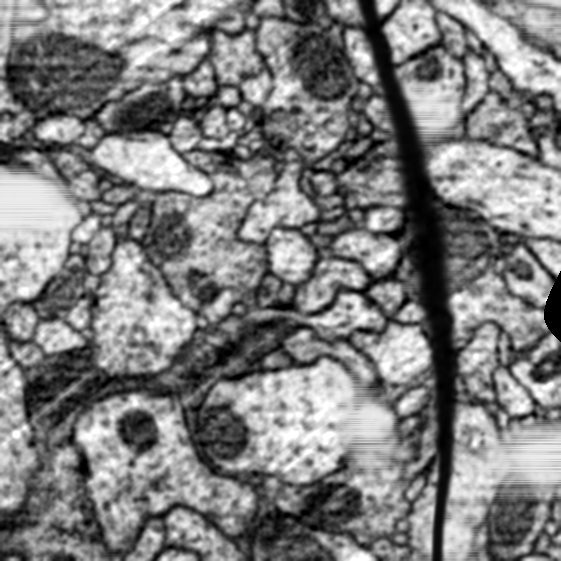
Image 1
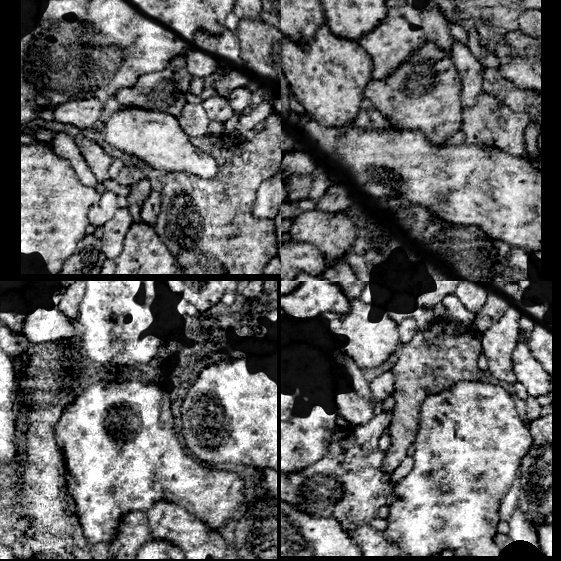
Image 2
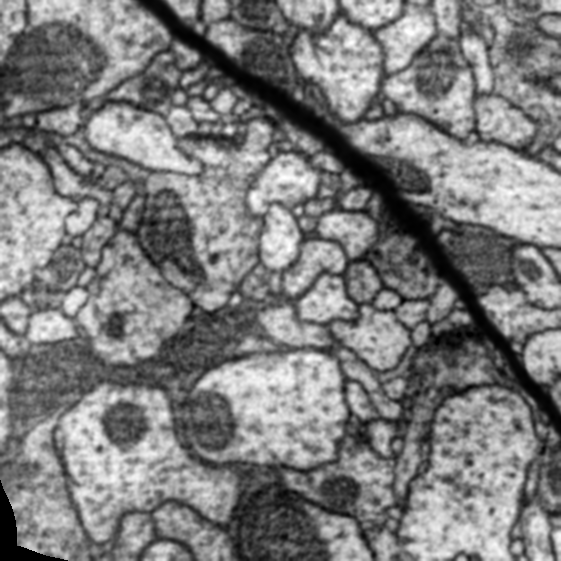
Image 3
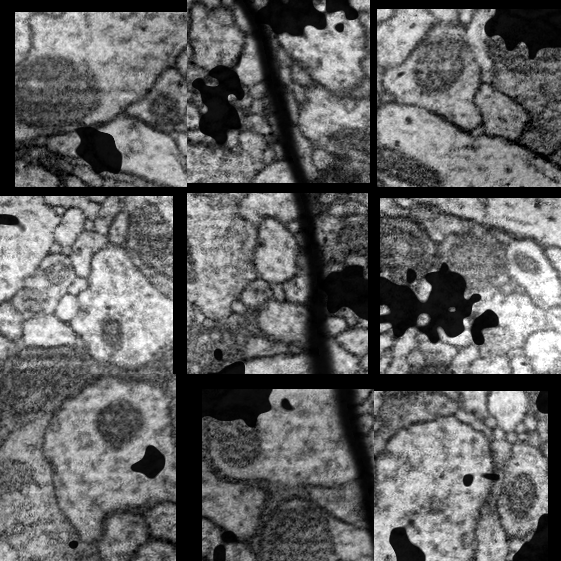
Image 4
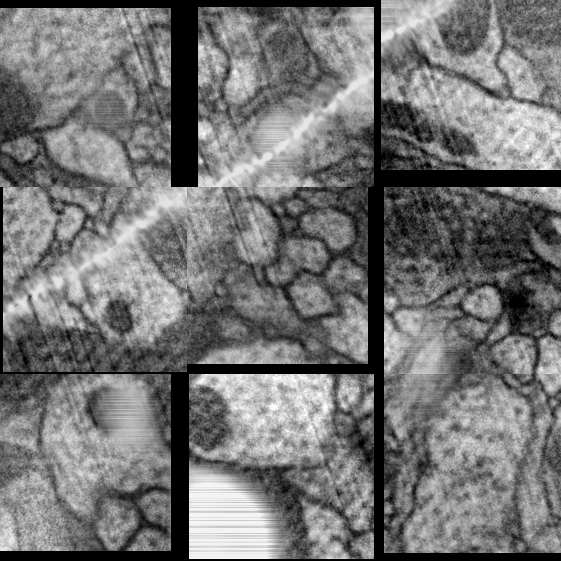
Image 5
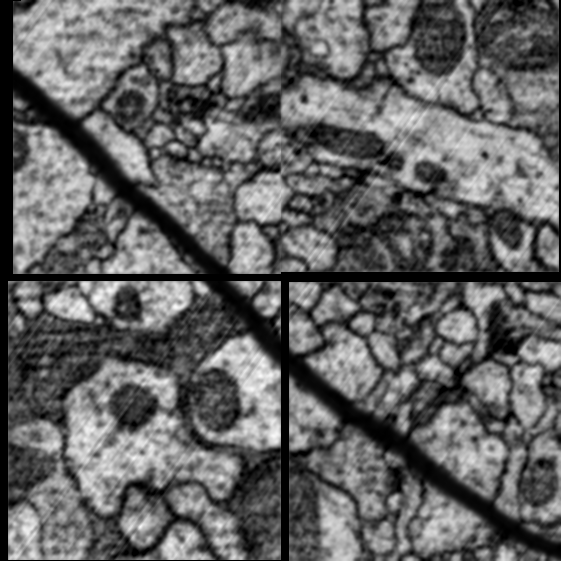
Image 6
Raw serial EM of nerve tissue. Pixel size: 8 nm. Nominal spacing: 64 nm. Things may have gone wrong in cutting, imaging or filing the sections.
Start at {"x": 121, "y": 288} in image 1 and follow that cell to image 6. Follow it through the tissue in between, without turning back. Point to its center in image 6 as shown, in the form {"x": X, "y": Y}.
{"x": 140, "y": 288}

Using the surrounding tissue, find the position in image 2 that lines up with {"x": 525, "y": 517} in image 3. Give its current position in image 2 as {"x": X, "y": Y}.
{"x": 511, "y": 510}

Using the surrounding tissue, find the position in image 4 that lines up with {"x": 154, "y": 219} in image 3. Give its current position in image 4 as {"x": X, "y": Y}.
{"x": 140, "y": 236}

